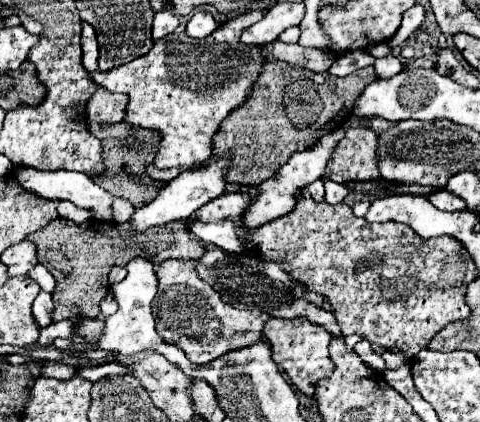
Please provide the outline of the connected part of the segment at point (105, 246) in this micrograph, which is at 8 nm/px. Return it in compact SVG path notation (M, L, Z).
M63 218L53 220L47 228L33 232L29 240L37 248L37 260L55 278L57 290L53 294L55 312L53 320L71 320L75 316L99 316L99 302L107 294L107 274L113 266L125 266L131 258L139 256L151 260L153 266L163 260L197 260L203 256L205 248L189 232L187 222L169 222L163 226L153 226L143 232L135 232L129 222L99 222L87 220L83 224L67 222Z

